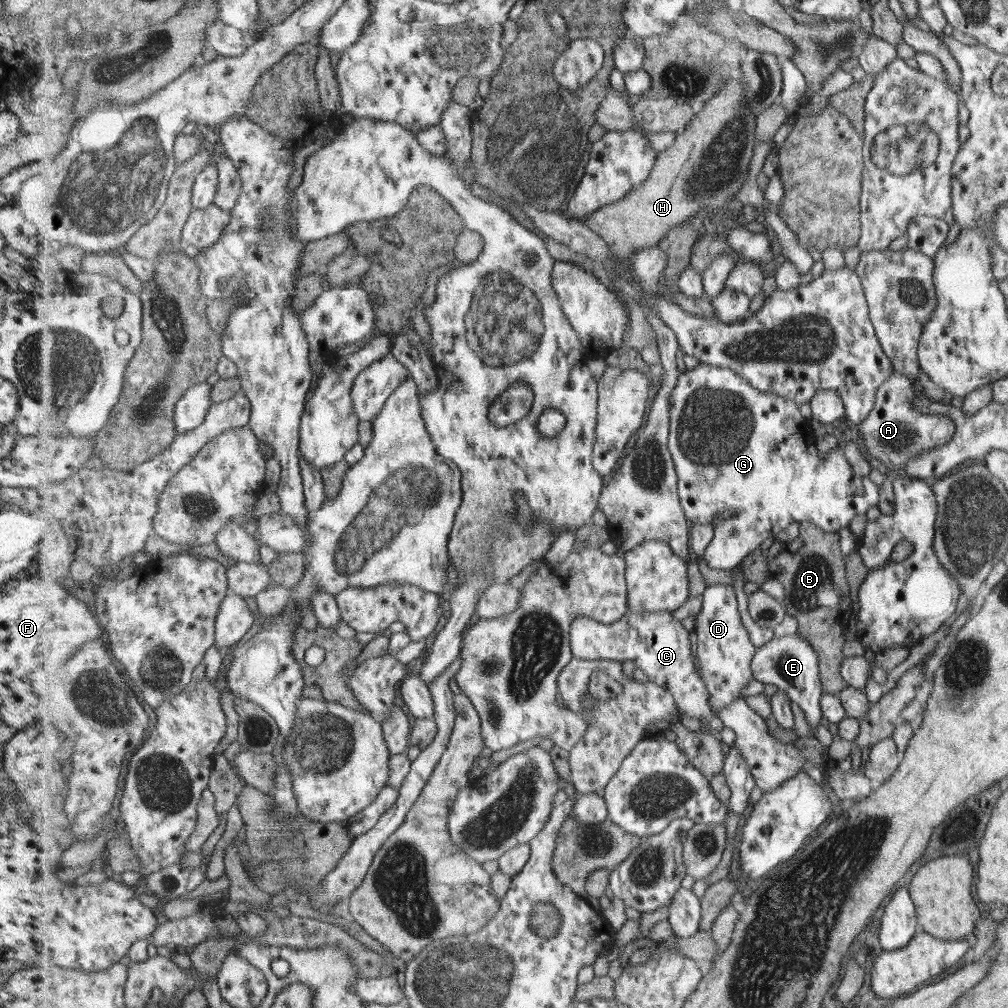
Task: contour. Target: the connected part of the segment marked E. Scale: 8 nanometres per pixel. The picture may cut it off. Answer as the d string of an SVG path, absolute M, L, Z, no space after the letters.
M798 632L790 636L775 637L763 647L756 650L756 656L752 663L753 676L771 690L782 689L789 694L793 703L799 704L803 712L807 714L807 723L810 723L810 730L817 736L819 722L823 720L821 699L825 693L823 680L819 667L819 658L807 642Z

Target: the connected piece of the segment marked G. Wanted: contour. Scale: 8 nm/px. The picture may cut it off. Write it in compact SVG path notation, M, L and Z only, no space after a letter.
M700 363L694 369L680 373L679 382L677 382L676 390L673 392L671 399L671 425L670 425L670 438L668 440L668 447L672 452L672 457L676 463L676 471L679 476L678 489L680 492L680 501L682 502L685 514L692 524L710 524L715 529L714 539L707 547L705 554L702 556L706 560L708 566L711 568L721 569L724 573L728 573L731 568L741 564L745 557L759 549L763 544L762 540L767 540L776 532L781 532L785 528L789 528L793 522L803 522L803 520L813 521L814 524L821 527L823 530L831 533L837 533L841 528L850 526L851 520L859 514L865 514L871 506L877 506L879 502L879 486L868 478L861 476L855 472L853 465L849 463L849 459L844 454L844 444L839 443L837 452L835 453L835 466L829 466L831 462L831 453L827 457L821 458L821 454L817 451L815 445L815 432L811 430L810 422L804 419L799 413L798 405L795 404L791 407L781 406L775 408L773 406L774 395L759 391L754 388L752 384L745 378L745 376L731 370L730 368L717 368L711 364Z

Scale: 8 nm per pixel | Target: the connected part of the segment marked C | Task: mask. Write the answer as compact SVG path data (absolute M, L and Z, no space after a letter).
M658 611L655 613L631 613L628 614L617 623L600 624L588 617L577 618L572 625L572 654L574 657L584 660L593 660L599 662L601 660L623 662L632 661L641 671L643 671L649 680L661 685L669 692L673 693L676 698L677 706L683 712L683 715L689 718L705 718L711 719L717 714L711 709L711 693L707 689L707 685L699 672L695 670L695 660L691 654L691 636L685 630L681 621L674 618L671 612Z

